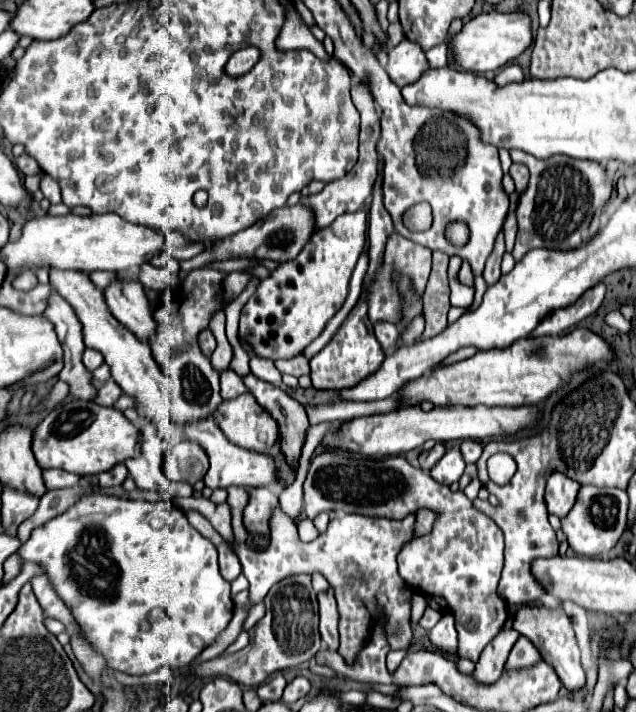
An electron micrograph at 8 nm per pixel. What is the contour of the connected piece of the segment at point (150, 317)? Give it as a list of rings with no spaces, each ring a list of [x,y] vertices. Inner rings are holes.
[[[114,282],[104,290],[104,298],[114,318],[140,340],[148,342],[156,334],[156,320],[140,282]]]

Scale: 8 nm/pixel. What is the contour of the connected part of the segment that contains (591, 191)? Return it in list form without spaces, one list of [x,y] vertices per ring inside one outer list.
[[[510,150],[512,162],[526,164],[530,170],[528,188],[520,194],[518,202],[518,236],[514,246],[514,258],[522,256],[532,248],[556,248],[568,250],[582,244],[582,230],[588,228],[594,212],[602,210],[610,198],[612,182],[606,180],[604,166],[592,160],[576,160],[556,156],[550,160],[538,160],[520,150]]]

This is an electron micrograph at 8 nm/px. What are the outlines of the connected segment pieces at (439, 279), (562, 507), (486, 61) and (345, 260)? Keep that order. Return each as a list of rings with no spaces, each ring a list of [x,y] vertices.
[[[434,252],[432,272],[424,294],[424,318],[426,328],[418,340],[438,336],[446,326],[446,314],[450,310],[450,284],[448,284],[448,256]]]
[[[552,472],[548,476],[546,492],[544,492],[548,512],[556,514],[558,518],[564,518],[564,514],[568,514],[568,510],[576,502],[578,488],[580,488],[580,484],[576,484],[576,480],[572,480],[570,476],[566,476],[562,472]]]
[[[488,12],[488,14],[478,14],[472,20],[468,20],[462,28],[462,32],[454,38],[452,48],[456,50],[458,64],[464,70],[470,72],[488,72],[488,70],[498,70],[510,62],[514,62],[524,50],[528,50],[534,42],[532,34],[532,20],[528,14],[522,12]]]
[[[364,210],[336,218],[332,226],[316,232],[294,260],[278,264],[276,270],[258,284],[254,296],[240,312],[238,330],[238,338],[252,346],[254,356],[272,362],[296,358],[320,336],[348,296],[352,270],[366,244],[366,228],[368,220]]]

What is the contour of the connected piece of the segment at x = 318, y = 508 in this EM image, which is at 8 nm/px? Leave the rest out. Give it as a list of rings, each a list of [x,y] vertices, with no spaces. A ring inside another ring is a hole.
[[[324,450],[318,454],[308,470],[304,482],[304,512],[314,520],[320,512],[346,512],[346,514],[366,514],[366,516],[388,516],[404,518],[420,508],[430,508],[438,512],[438,520],[430,532],[430,542],[408,542],[398,554],[398,570],[406,584],[422,594],[438,594],[448,602],[448,610],[456,618],[458,630],[458,656],[472,662],[478,660],[484,646],[498,634],[508,618],[508,606],[496,594],[500,572],[504,566],[504,536],[502,530],[482,512],[478,512],[464,492],[452,492],[448,486],[438,484],[428,472],[414,468],[402,456],[390,456],[386,460],[346,456],[336,450]]]

